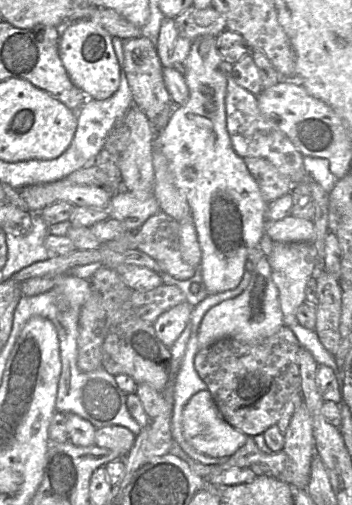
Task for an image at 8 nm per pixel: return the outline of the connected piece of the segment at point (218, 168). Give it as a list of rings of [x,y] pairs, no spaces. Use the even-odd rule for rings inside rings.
[[[212,36],[191,41],[183,74],[189,98],[185,104],[175,106],[168,124],[153,139],[153,148],[159,148],[168,159],[174,182],[190,207],[201,247],[200,270],[209,294],[239,285],[248,253],[260,246],[265,235],[269,206],[230,140],[226,126],[226,64],[215,41]]]

